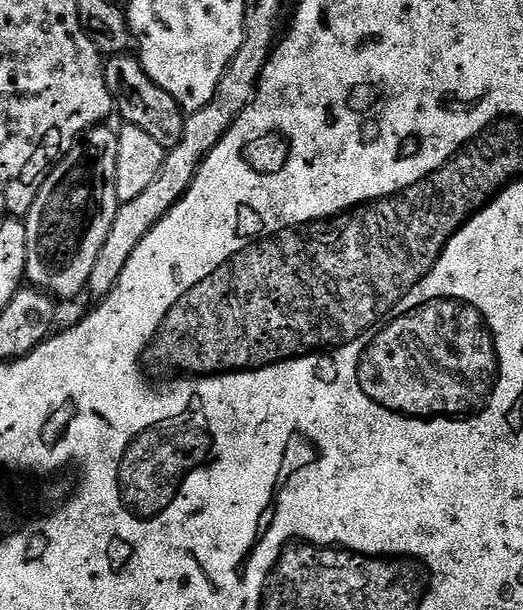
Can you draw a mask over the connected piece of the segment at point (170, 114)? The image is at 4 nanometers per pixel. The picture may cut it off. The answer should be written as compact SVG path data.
M110 56L105 59L104 65L108 92L112 92L114 97L117 117L122 117L121 121L125 125L135 126L141 128L143 132L148 132L148 136L154 137L156 144L160 144L166 150L176 148L176 144L180 144L184 136L187 119L187 115L178 107L176 100L172 100L172 96L168 96L168 92L160 88L160 84L151 80L137 57Z

